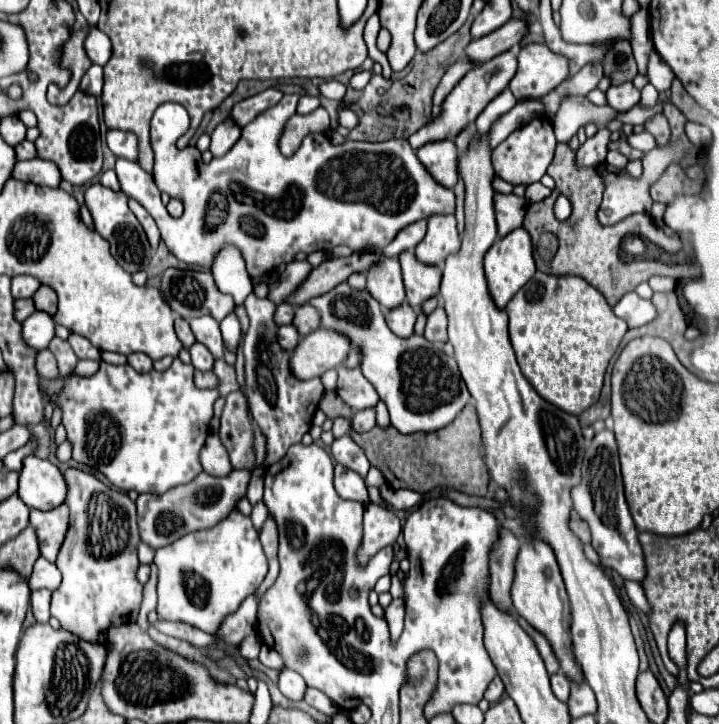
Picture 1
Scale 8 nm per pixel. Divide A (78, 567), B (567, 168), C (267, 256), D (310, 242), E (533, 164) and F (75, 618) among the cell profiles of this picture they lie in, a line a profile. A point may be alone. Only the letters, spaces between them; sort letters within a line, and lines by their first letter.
A F
B
C D
E

